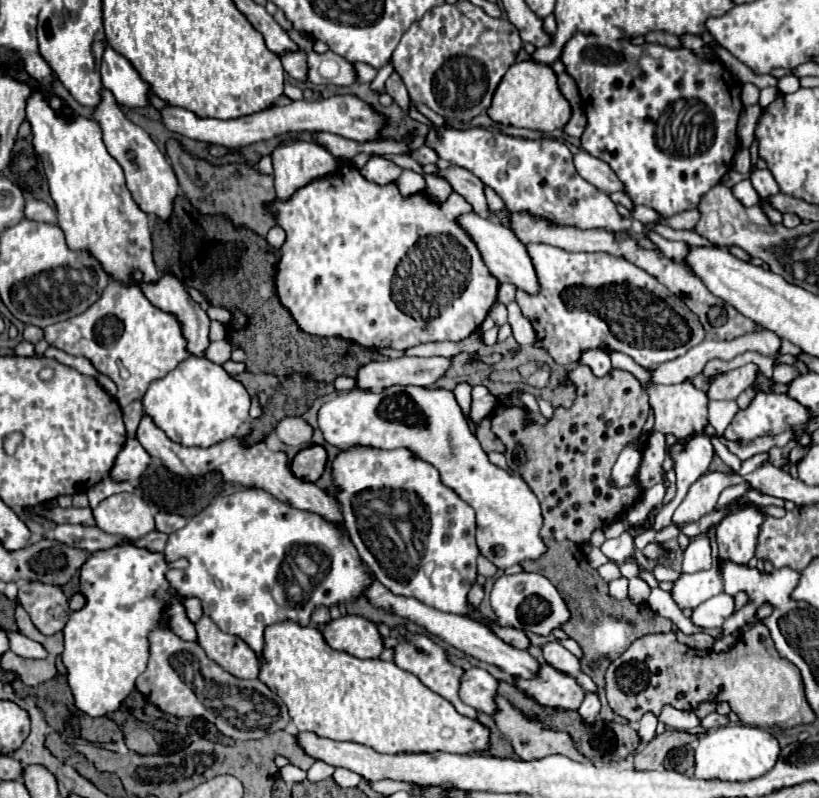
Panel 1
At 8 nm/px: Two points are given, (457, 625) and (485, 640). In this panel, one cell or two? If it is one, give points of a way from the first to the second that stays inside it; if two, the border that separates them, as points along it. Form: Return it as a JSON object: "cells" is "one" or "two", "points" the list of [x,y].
{"cells":"one","points":[[481,634]]}

